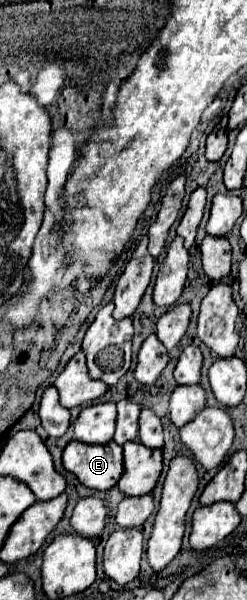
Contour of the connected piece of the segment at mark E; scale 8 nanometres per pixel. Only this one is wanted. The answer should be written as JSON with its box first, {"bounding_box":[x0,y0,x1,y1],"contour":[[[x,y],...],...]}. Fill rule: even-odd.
{"bounding_box":[63,441,123,491],"contour":[[[71,441],[63,451],[63,465],[75,473],[85,487],[107,491],[123,473],[123,449],[115,441],[109,445]]]}

